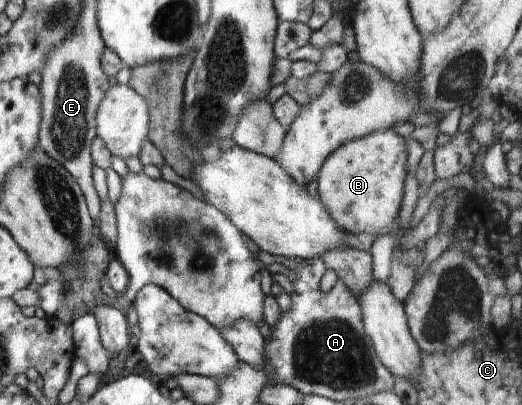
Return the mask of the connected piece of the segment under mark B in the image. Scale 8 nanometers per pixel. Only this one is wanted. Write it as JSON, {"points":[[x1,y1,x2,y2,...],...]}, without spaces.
{"points":[[387,128,345,142,327,156,318,173,317,188,323,206,327,206,325,210,341,230,348,234,379,235,398,220,407,174,405,146,405,138,394,128]]}

